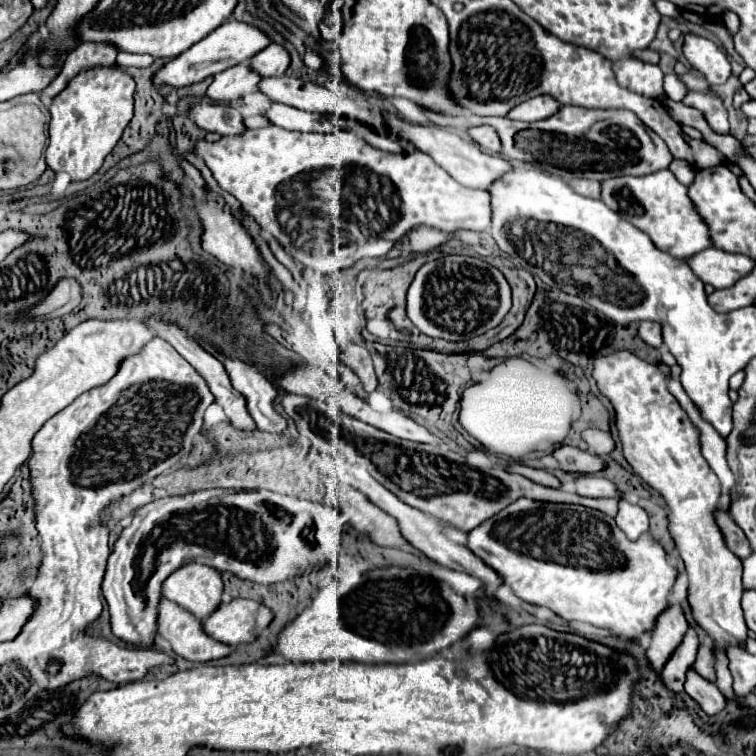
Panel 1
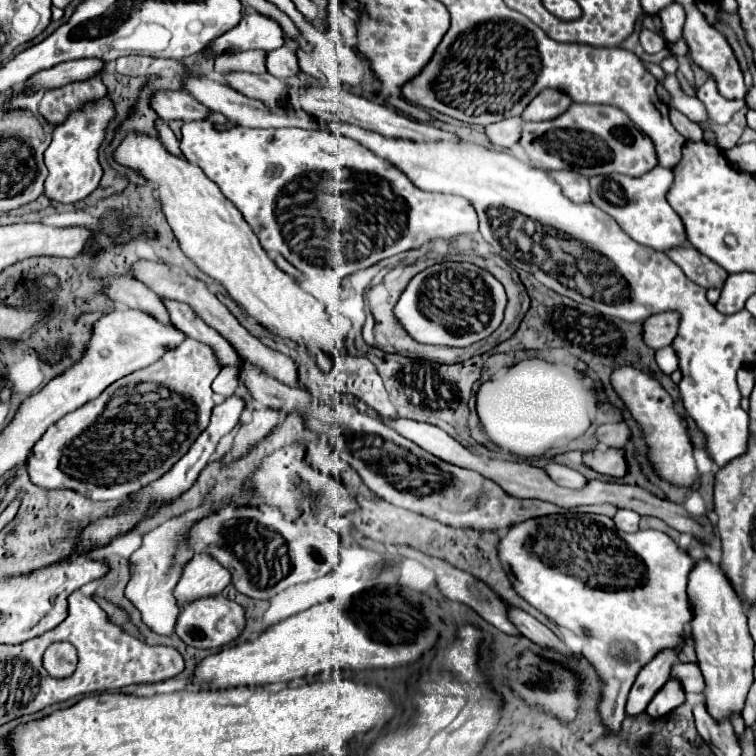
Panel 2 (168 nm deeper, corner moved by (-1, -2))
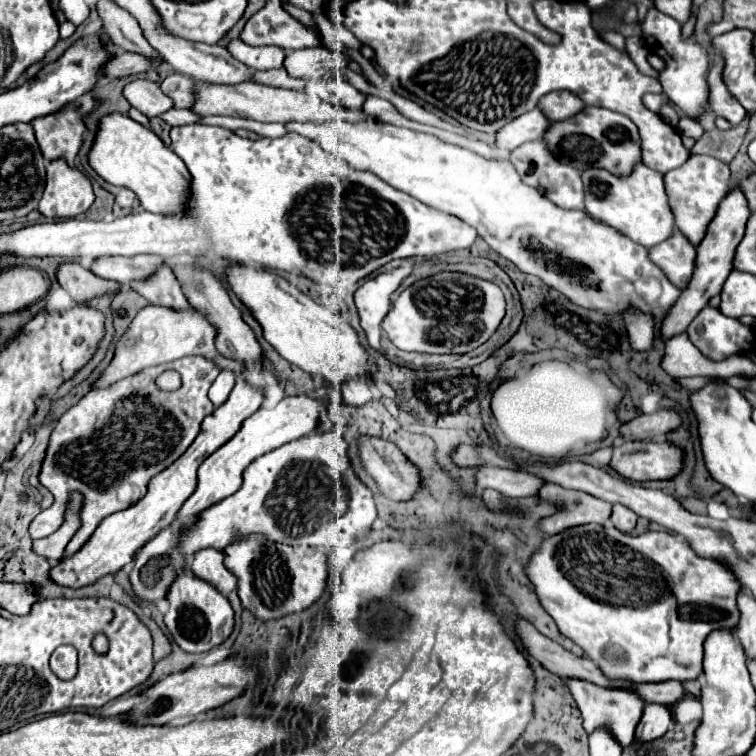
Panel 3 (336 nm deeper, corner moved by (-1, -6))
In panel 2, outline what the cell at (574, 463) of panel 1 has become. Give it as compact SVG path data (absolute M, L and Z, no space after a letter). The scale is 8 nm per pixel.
M594 449L584 453L584 463L588 467L592 467L598 473L604 475L612 475L612 477L624 477L628 473L628 465L626 465L626 457L624 457L624 449Z

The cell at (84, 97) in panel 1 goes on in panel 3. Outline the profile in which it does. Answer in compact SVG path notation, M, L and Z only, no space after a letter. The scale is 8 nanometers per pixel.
M52 159L46 165L46 189L40 199L38 211L44 217L76 217L84 213L90 205L94 203L94 191L92 191L92 181L84 171L78 167L72 167L66 163L66 159Z

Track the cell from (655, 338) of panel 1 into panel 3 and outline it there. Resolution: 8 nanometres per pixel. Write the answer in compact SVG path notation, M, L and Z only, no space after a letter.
M736 189L736 191L732 191L732 195L724 197L724 201L718 207L716 217L712 219L712 223L706 231L706 237L702 239L702 243L696 249L698 255L696 255L694 279L690 281L688 289L682 291L680 299L670 307L668 315L662 321L662 327L660 327L662 341L668 341L670 337L684 333L686 327L692 323L692 319L708 305L710 297L714 297L722 291L722 285L732 271L732 257L734 257L736 245L740 243L740 239L744 235L744 223L748 219L748 213L750 213L750 209L748 209L748 203L746 203L746 197L744 197L742 189Z

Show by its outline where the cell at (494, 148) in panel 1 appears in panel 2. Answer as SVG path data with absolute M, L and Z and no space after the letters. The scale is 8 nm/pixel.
M510 117L486 127L486 135L490 137L494 147L510 149L514 143L520 141L520 127L524 125L522 117Z

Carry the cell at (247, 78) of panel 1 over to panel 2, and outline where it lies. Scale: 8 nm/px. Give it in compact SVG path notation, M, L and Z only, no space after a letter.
M224 51L216 55L216 71L248 71L248 73L266 73L266 51Z

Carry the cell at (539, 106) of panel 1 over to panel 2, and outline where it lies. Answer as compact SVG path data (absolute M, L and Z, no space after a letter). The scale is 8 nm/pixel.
M544 89L538 93L532 103L526 107L522 113L524 119L528 121L546 121L546 119L556 119L562 115L568 107L572 105L572 99L568 95L562 95L562 91L556 89Z

